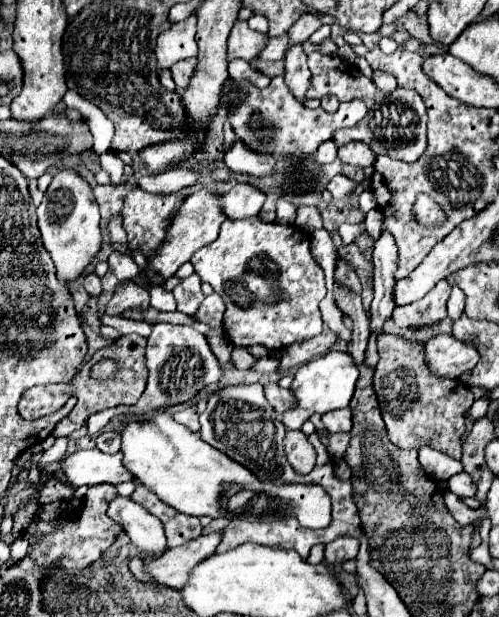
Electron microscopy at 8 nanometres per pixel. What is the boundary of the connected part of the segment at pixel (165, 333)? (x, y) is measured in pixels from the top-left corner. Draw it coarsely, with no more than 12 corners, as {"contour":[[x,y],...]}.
{"contour":[[152,325],[148,385],[136,405],[100,411],[88,435],[218,385],[224,369],[188,325]]}

